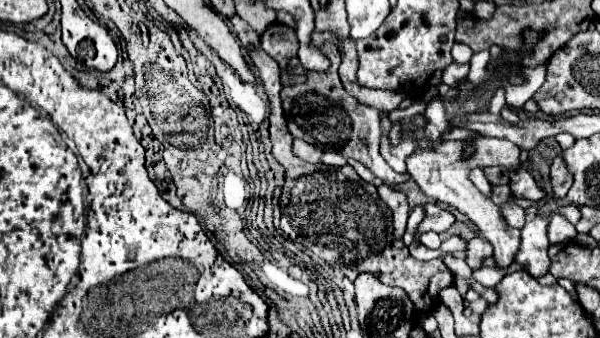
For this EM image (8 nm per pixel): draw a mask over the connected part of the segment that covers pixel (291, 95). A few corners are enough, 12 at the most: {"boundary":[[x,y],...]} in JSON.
{"boundary":[[333,42],[327,72],[281,88],[289,132],[365,164],[397,186],[379,154],[381,118],[339,80]]}

